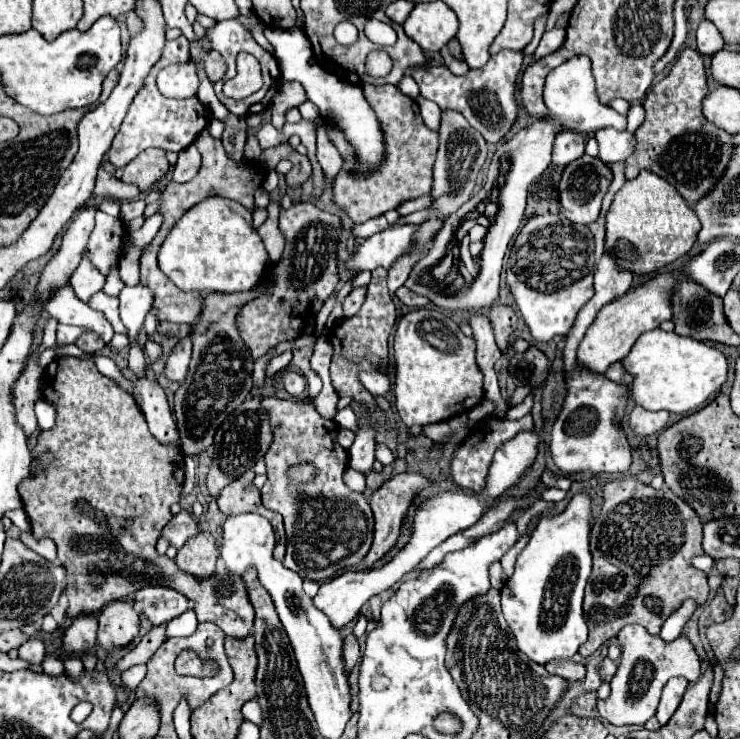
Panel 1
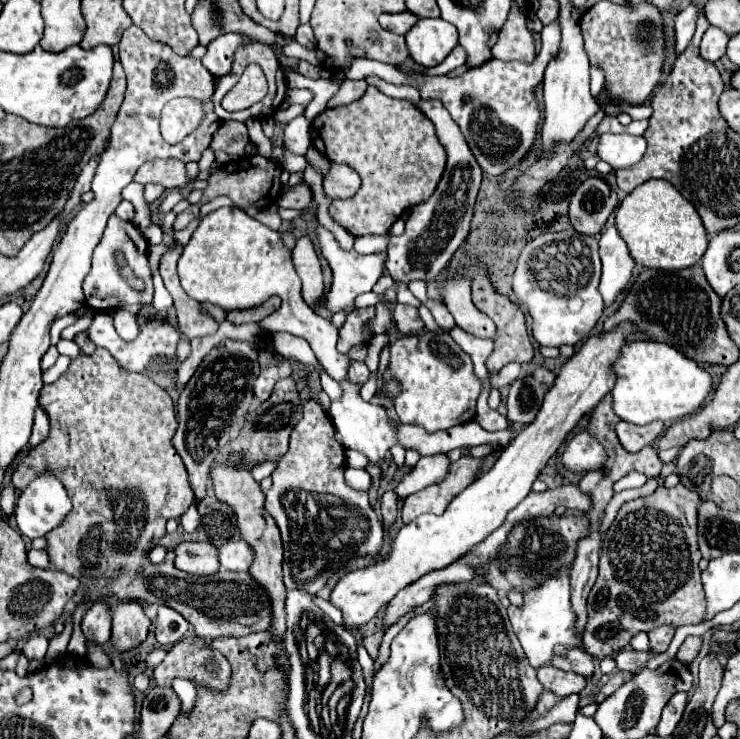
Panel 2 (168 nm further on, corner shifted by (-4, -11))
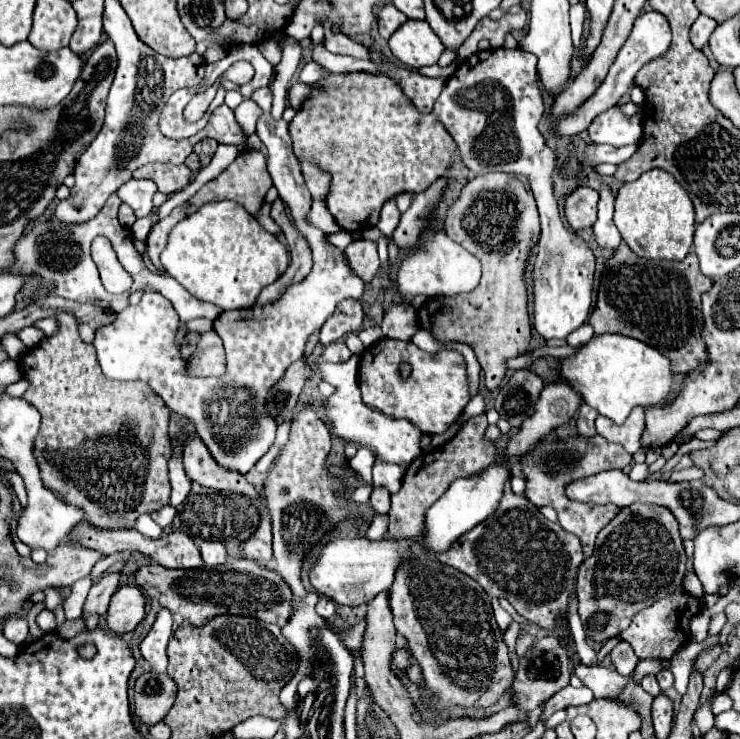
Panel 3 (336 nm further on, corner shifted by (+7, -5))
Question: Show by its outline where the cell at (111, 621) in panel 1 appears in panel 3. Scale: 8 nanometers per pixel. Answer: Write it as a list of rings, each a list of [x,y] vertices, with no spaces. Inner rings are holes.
[[[123,585],[111,597],[107,611],[107,629],[113,633],[133,631],[145,617],[145,595],[135,585]]]

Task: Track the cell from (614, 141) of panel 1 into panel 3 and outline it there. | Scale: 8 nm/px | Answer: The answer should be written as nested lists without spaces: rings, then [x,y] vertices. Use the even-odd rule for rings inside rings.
[[[615,105],[599,113],[587,131],[593,143],[609,143],[613,147],[623,147],[641,139],[643,125],[641,117],[627,117],[621,113],[619,105]]]

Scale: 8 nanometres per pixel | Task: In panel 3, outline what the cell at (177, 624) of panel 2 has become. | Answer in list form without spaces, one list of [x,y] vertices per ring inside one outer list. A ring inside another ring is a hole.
[[[161,609],[149,635],[143,639],[143,643],[139,645],[143,659],[157,671],[157,673],[165,673],[167,669],[167,643],[173,635],[173,617],[167,609]]]

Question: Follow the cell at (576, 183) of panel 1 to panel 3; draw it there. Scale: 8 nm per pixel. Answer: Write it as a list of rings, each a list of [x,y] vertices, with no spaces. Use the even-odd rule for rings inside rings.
[[[577,187],[567,197],[565,215],[575,231],[593,227],[593,223],[597,221],[597,201],[599,201],[599,193],[591,187]]]

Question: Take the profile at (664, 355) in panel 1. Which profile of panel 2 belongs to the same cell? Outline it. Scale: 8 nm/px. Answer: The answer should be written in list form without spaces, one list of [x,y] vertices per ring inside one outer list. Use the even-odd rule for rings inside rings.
[[[632,341],[624,347],[622,359],[614,363],[618,375],[612,389],[614,413],[628,423],[646,425],[650,421],[680,421],[694,415],[712,393],[712,375],[694,359],[658,341]]]

